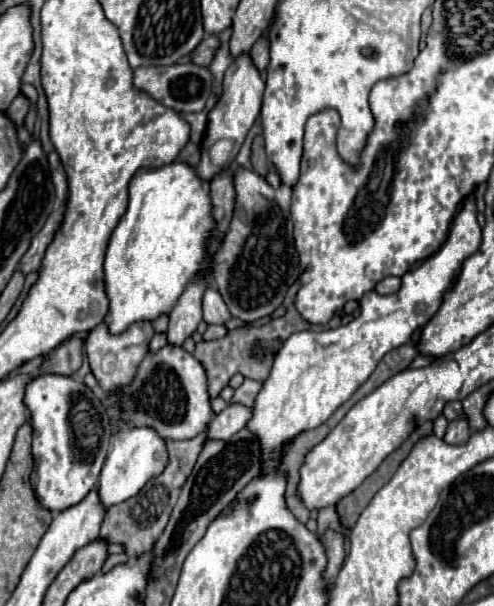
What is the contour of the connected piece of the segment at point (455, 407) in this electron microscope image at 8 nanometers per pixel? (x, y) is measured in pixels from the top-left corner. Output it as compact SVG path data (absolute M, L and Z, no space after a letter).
M451 401L451 403L447 403L447 407L443 409L443 415L445 415L449 421L453 421L453 419L467 419L467 417L465 417L465 411L463 411L463 407L461 407L461 401Z

